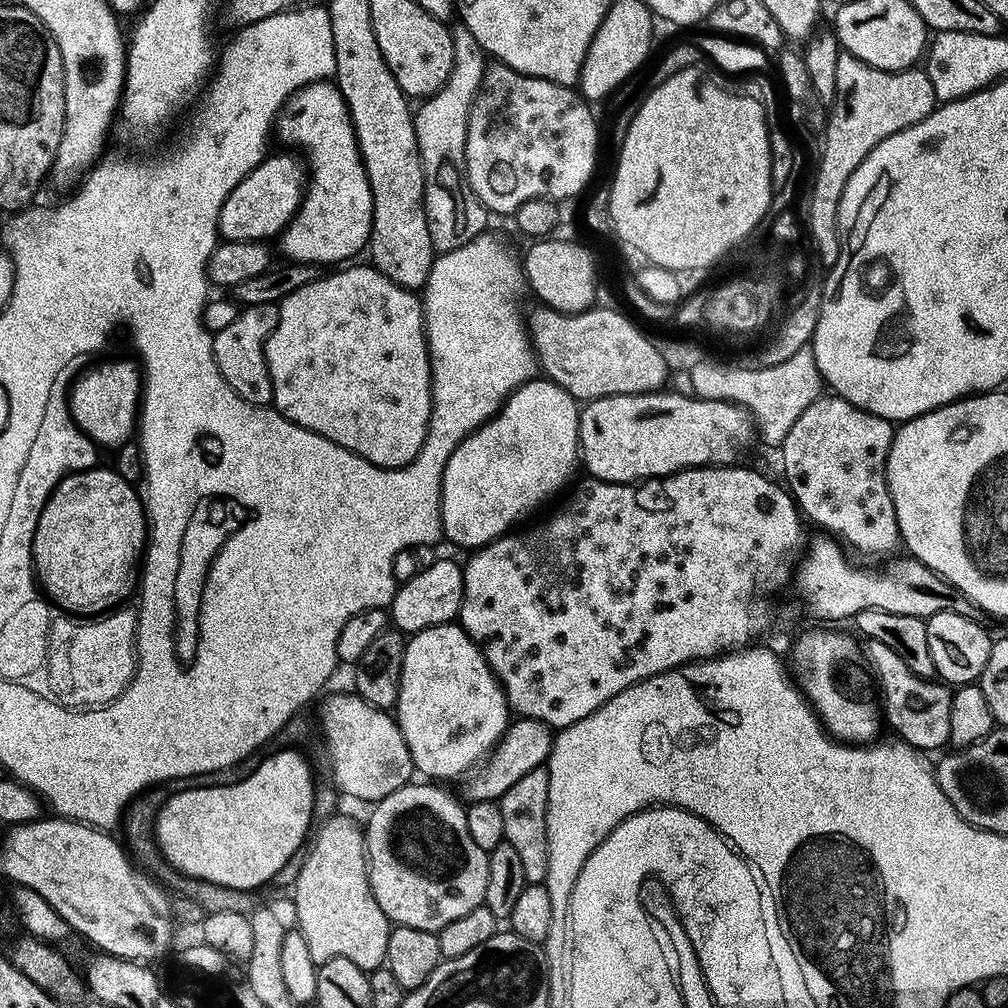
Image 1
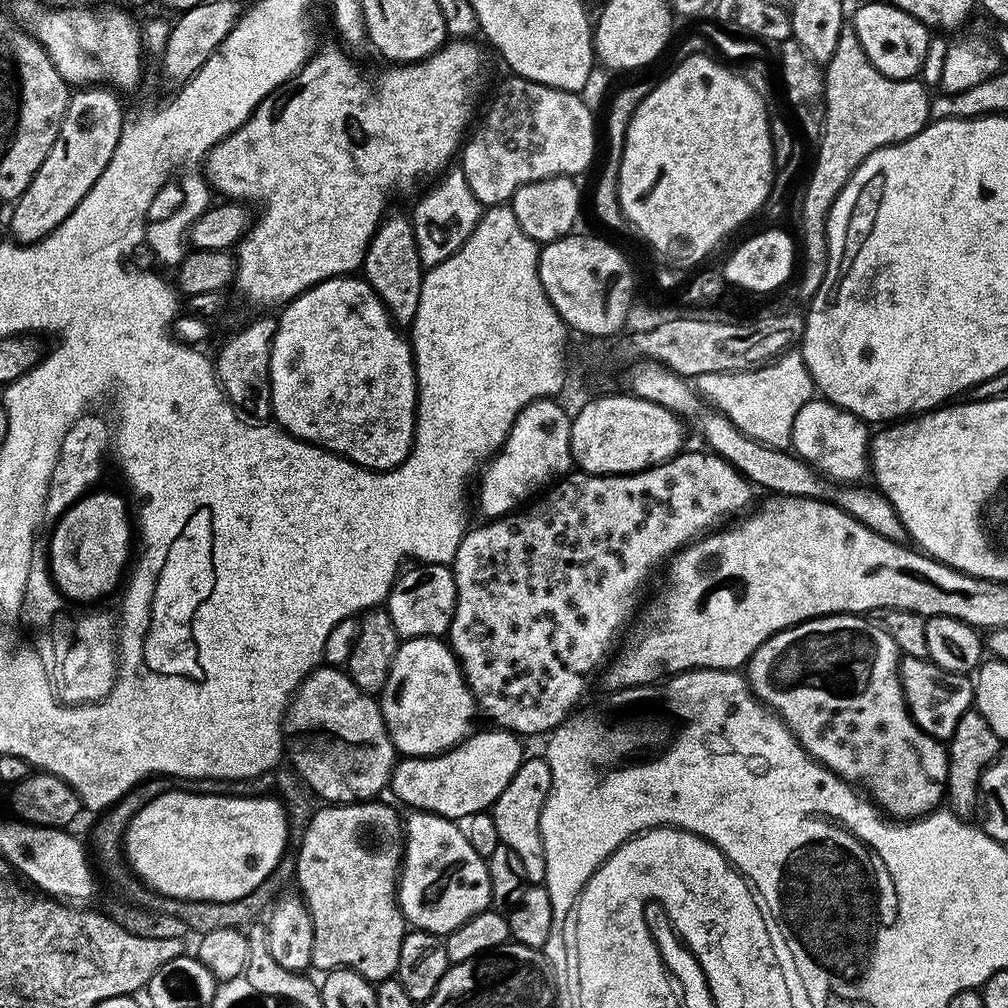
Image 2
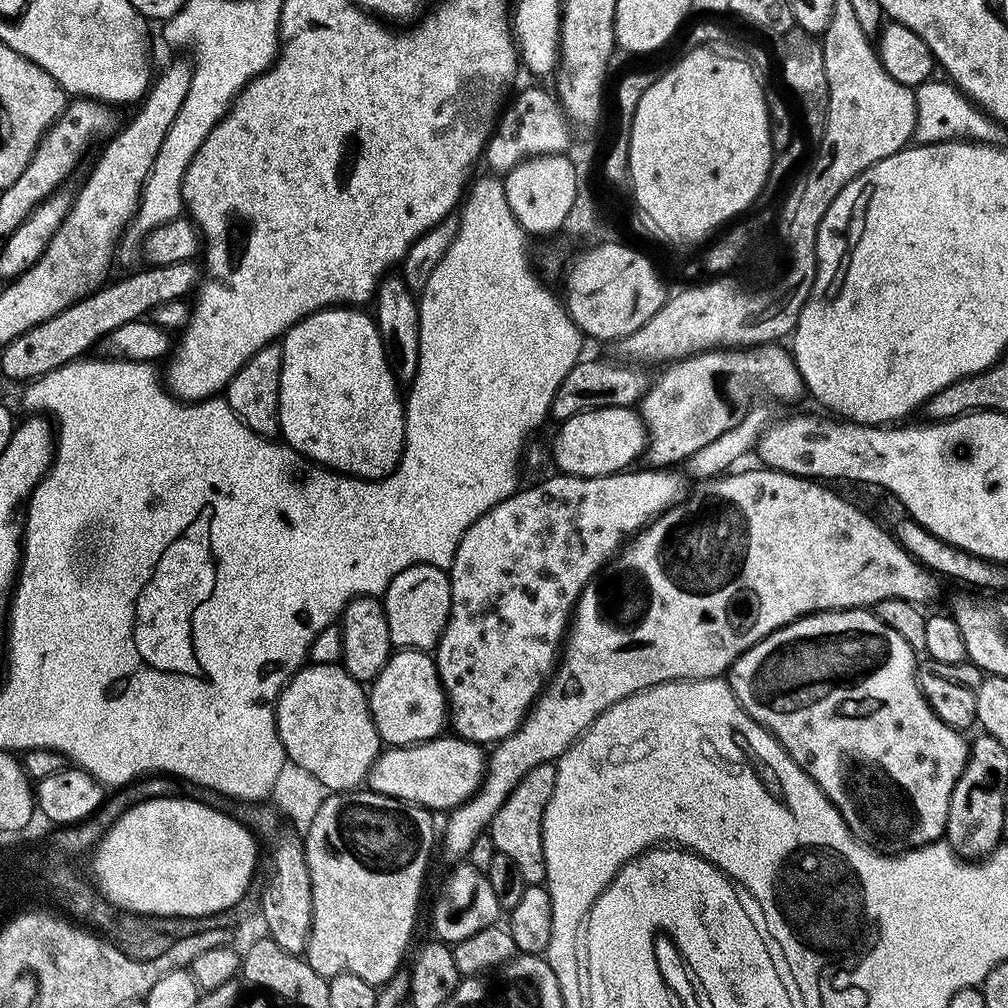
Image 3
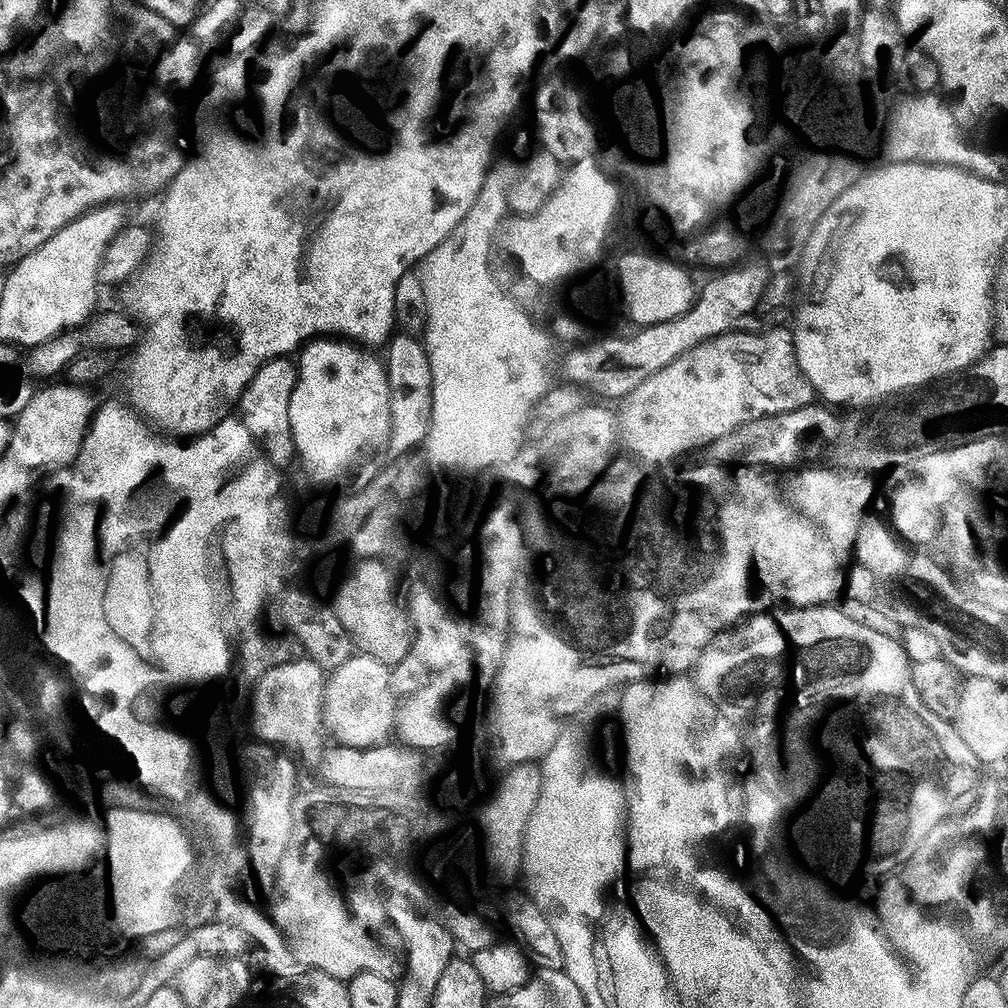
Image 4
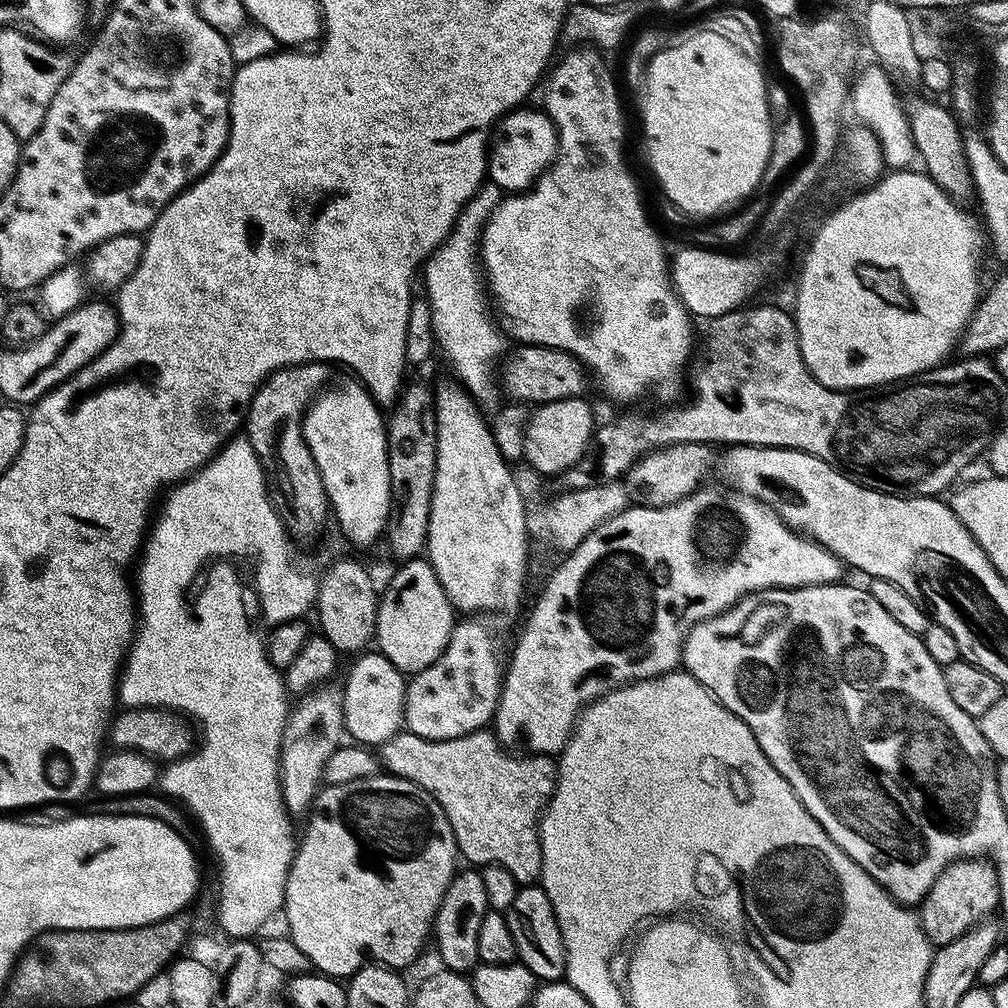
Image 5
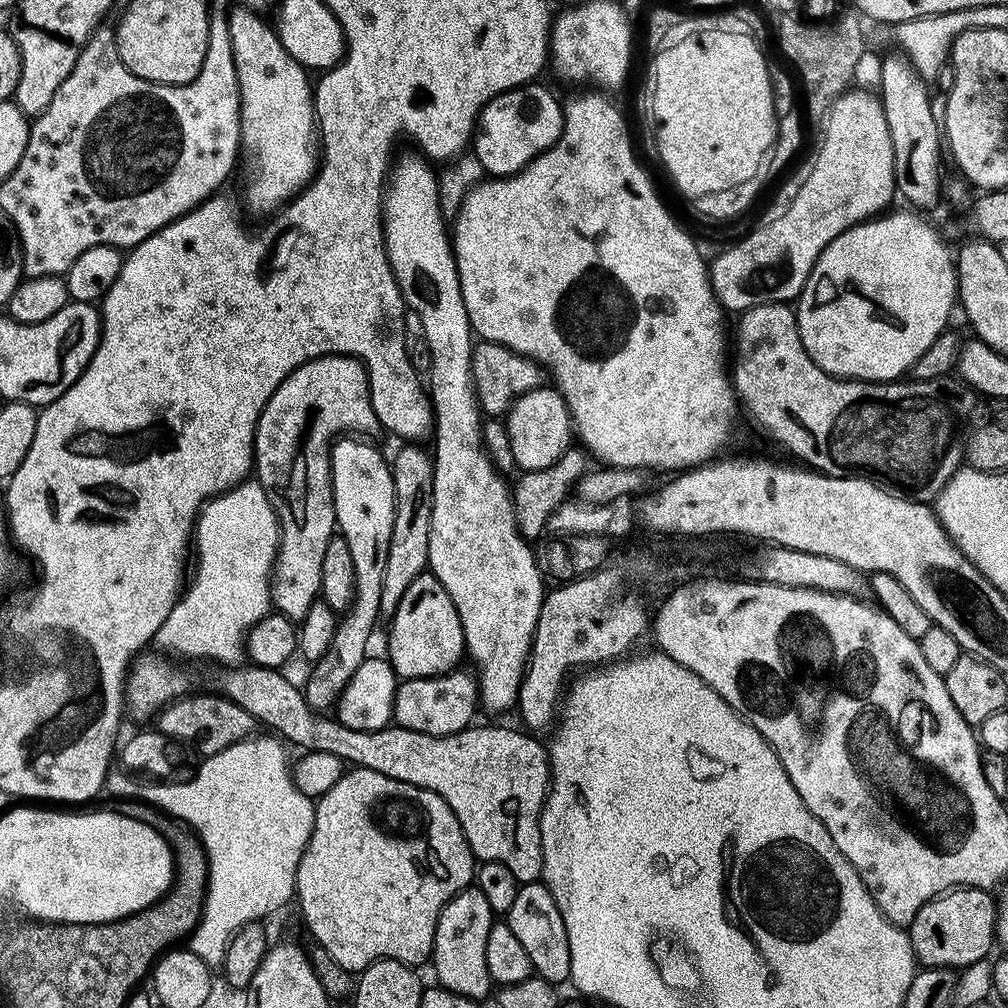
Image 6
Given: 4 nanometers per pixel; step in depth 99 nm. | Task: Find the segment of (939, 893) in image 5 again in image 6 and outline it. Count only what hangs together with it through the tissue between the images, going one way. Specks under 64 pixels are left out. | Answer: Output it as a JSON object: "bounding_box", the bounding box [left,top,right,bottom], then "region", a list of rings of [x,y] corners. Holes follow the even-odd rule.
{"bounding_box":[907,888,997,970],"region":[[[952,888],[941,896],[936,896],[907,925],[908,940],[912,944],[912,955],[924,968],[950,968],[959,970],[979,960],[989,959],[992,944],[996,940],[997,901],[991,891],[983,888]]]}

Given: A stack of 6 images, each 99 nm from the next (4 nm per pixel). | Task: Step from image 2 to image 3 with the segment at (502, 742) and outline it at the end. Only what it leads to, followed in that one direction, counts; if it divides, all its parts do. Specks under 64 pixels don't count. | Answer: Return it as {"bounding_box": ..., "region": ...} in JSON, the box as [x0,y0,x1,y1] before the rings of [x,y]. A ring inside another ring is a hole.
{"bounding_box":[366,734,486,810],"region":[[[441,734],[433,740],[424,740],[421,744],[405,744],[388,746],[372,763],[366,781],[367,787],[378,794],[386,794],[390,798],[405,800],[411,804],[420,804],[423,808],[451,810],[459,804],[465,804],[480,788],[486,775],[486,752],[481,745],[462,740],[455,734]]]}

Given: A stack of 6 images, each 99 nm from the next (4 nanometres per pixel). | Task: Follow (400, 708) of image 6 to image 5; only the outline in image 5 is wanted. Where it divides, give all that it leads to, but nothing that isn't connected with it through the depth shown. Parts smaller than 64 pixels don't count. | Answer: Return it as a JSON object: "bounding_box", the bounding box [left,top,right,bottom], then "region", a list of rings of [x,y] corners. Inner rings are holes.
{"bounding_box":[404,618,502,740],"region":[[[464,618],[453,623],[450,642],[446,650],[426,670],[415,673],[407,681],[404,689],[404,723],[409,732],[431,740],[449,740],[462,738],[471,732],[487,729],[493,723],[496,704],[500,700],[502,683],[502,660],[500,664],[500,648],[492,637],[492,632],[480,618]]]}

